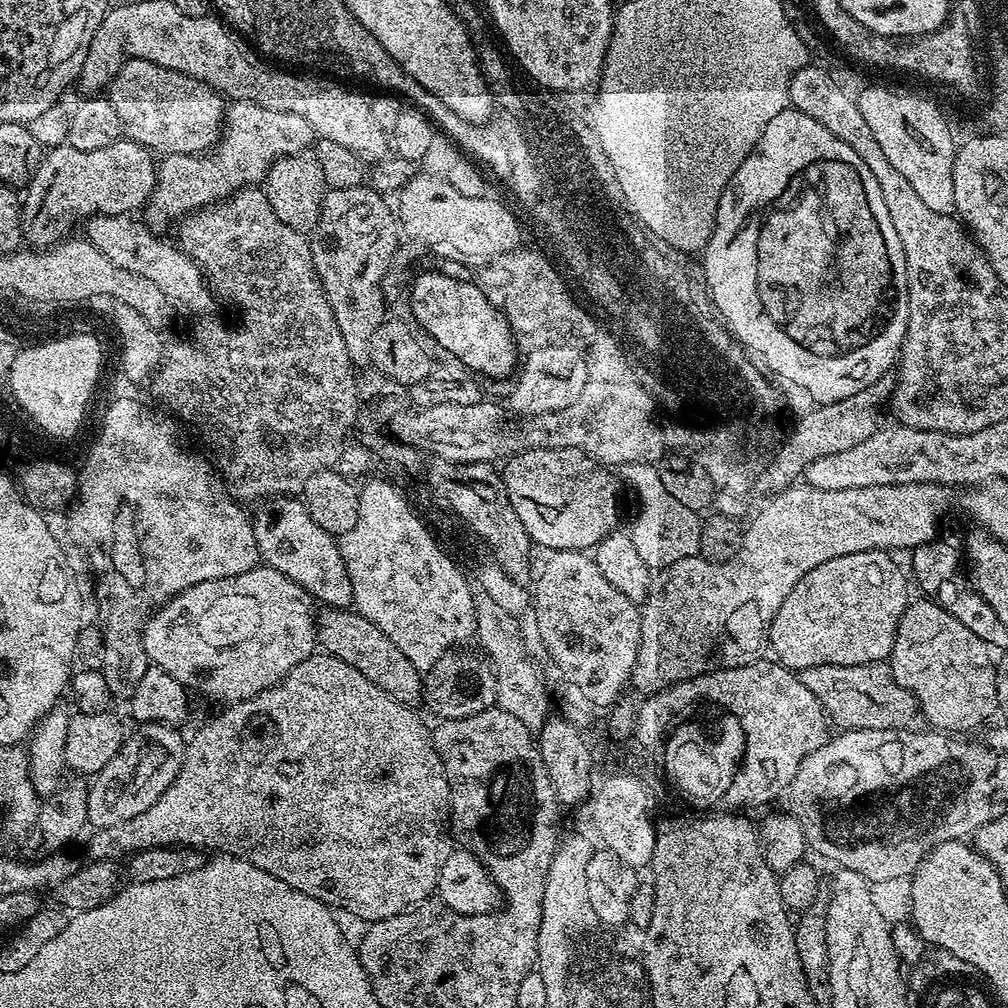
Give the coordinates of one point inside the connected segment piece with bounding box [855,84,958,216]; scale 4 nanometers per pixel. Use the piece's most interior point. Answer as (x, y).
(916, 138)

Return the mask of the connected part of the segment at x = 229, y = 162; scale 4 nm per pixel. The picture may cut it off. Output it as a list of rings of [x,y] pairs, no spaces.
[[[245,100],[229,103],[222,139],[214,150],[195,156],[164,156],[159,161],[156,188],[146,205],[147,223],[160,230],[175,220],[183,221],[203,209],[219,205],[240,189],[259,185],[277,160],[307,153],[313,144],[313,133],[302,126],[298,114],[270,110]]]

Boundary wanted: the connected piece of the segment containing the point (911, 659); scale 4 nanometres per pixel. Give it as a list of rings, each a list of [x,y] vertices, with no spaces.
[[[927,598],[913,599],[898,622],[898,634],[894,638],[890,667],[894,678],[910,694],[914,694],[922,716],[929,720],[931,727],[949,734],[966,734],[970,728],[984,724],[998,712],[996,702],[996,665],[994,656],[988,653],[979,631],[967,628],[957,613],[942,607]]]

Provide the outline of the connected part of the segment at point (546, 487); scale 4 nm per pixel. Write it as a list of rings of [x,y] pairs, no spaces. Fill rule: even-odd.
[[[531,448],[528,452],[521,452],[520,455],[511,457],[503,465],[502,475],[506,486],[506,494],[510,494],[510,506],[514,506],[514,514],[518,514],[519,520],[522,521],[522,526],[526,526],[526,534],[532,539],[533,545],[540,547],[541,544],[542,547],[548,548],[547,550],[559,550],[562,552],[592,550],[595,549],[599,540],[617,531],[619,524],[616,523],[620,520],[620,488],[616,485],[616,482],[618,483],[617,477],[614,475],[611,467],[597,462],[592,456],[587,456],[582,450],[577,448]]]

